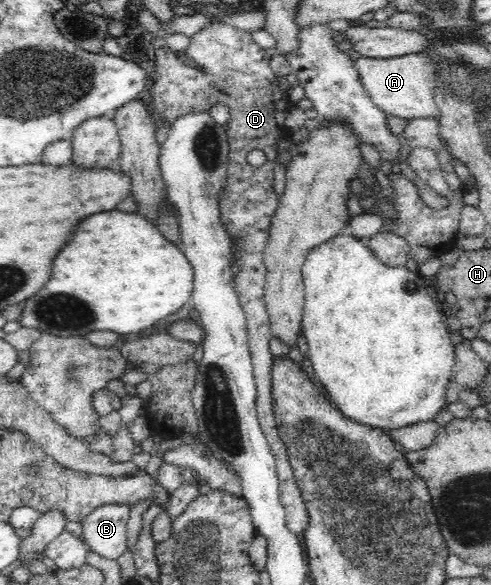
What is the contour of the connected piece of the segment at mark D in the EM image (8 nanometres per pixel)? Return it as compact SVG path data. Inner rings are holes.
M213 17L213 23L192 35L189 46L182 52L195 65L185 65L180 61L178 52L166 45L156 49L152 73L154 82L149 97L155 117L160 118L161 124L164 122L170 125L169 129L177 117L191 113L191 109L209 110L216 103L229 107L229 120L225 124L229 140L227 183L220 193L220 218L232 239L235 267L239 267L234 279L234 289L247 317L248 346L257 385L256 412L270 450L276 457L280 500L285 506L287 529L297 536L307 527L308 513L290 464L287 446L280 438L272 410L271 368L274 356L269 350L269 342L274 336L264 303L266 266L263 256L272 217L281 197L277 195L273 185L277 154L275 143L293 132L290 126L285 125L285 117L292 103L285 89L279 85L279 76L275 74L272 63L265 61L264 49L253 41L250 32L241 31ZM253 149L261 149L266 155L266 162L258 168L247 161L247 155Z

